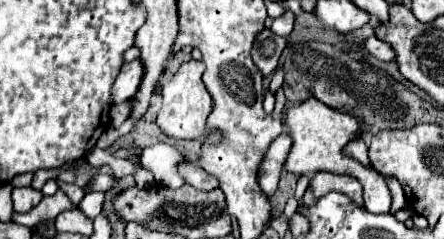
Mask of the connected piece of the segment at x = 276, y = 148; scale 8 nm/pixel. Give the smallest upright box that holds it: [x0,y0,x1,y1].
[260,133,292,195]

